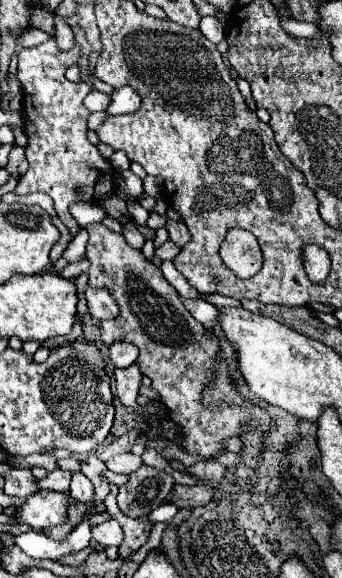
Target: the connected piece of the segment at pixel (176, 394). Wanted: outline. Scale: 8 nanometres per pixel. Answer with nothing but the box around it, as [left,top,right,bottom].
[85,223,251,459]

